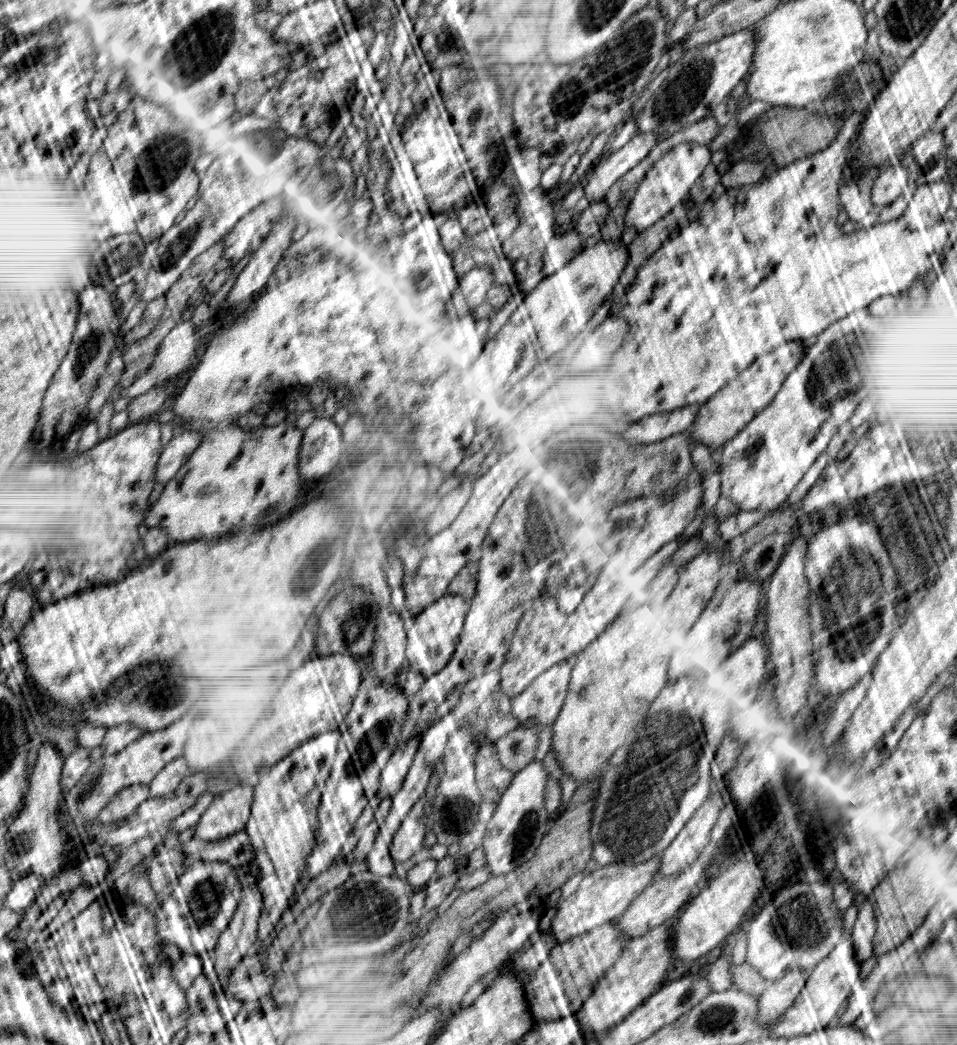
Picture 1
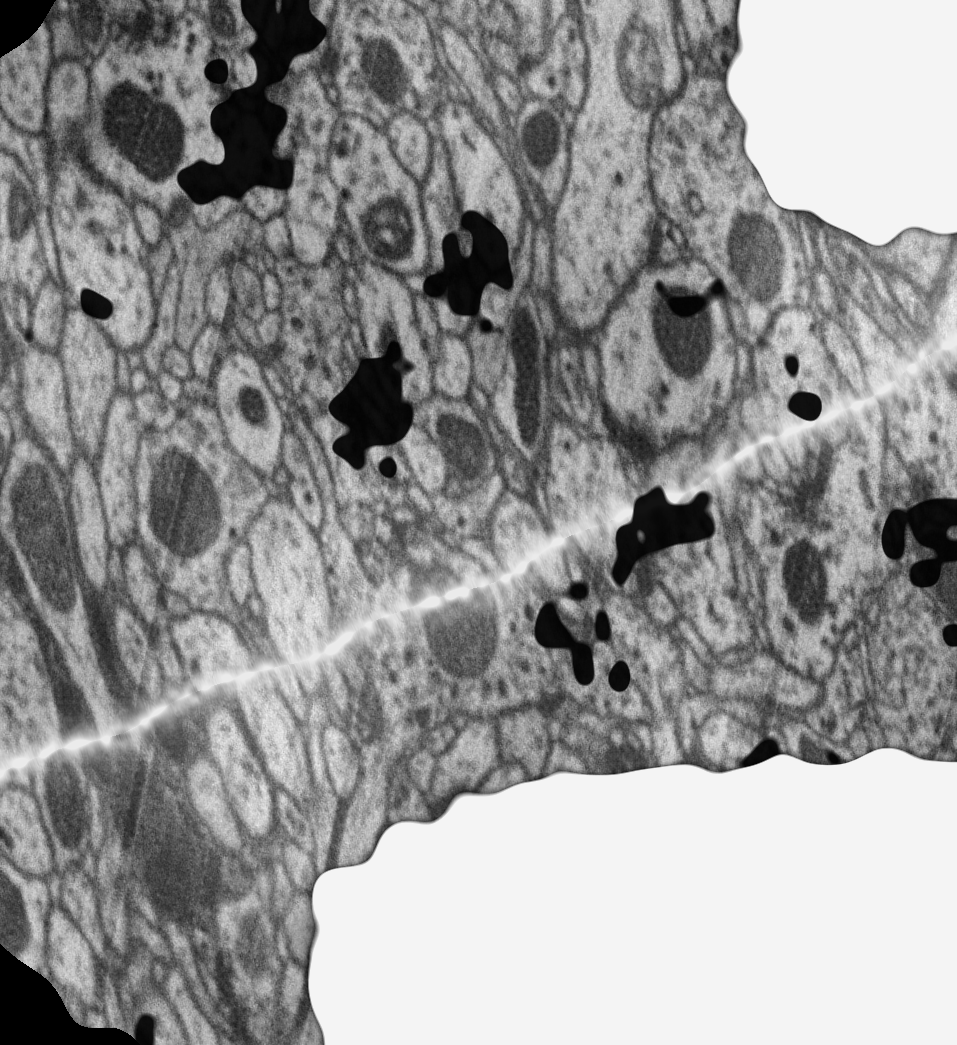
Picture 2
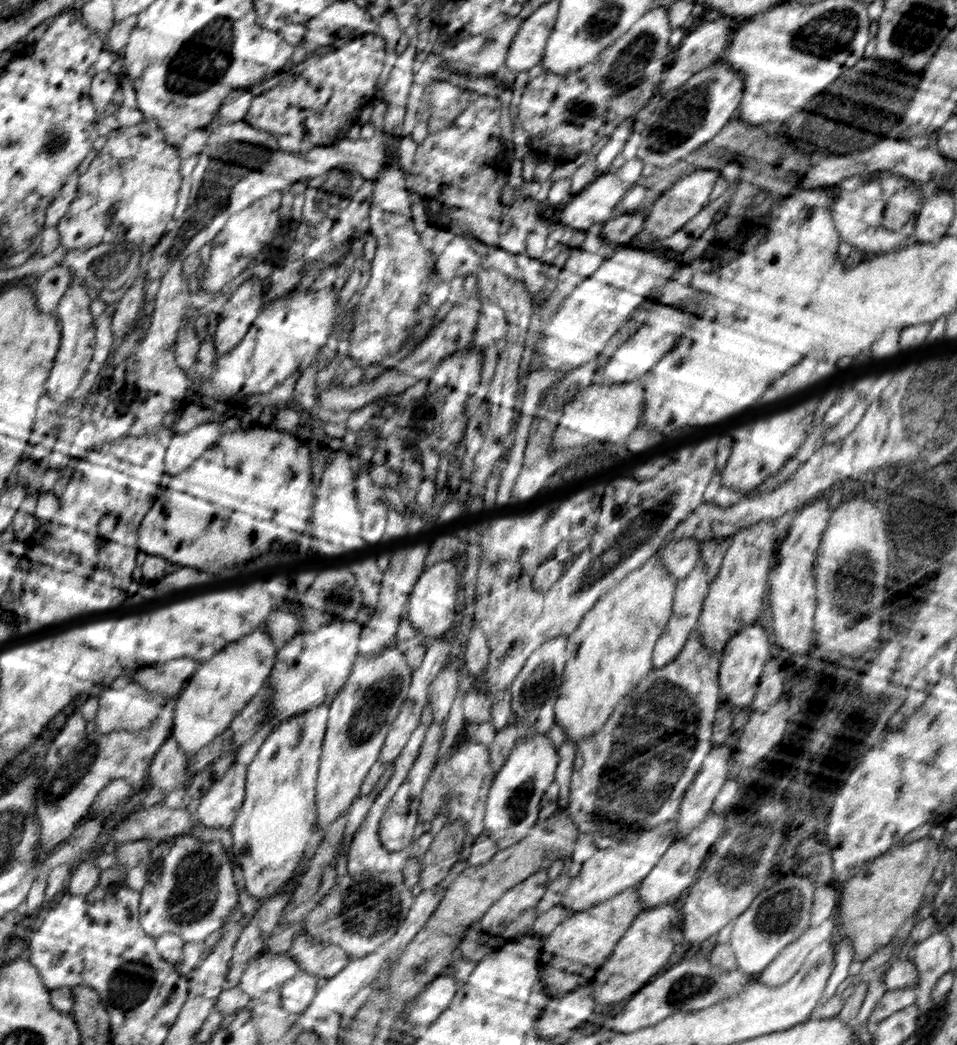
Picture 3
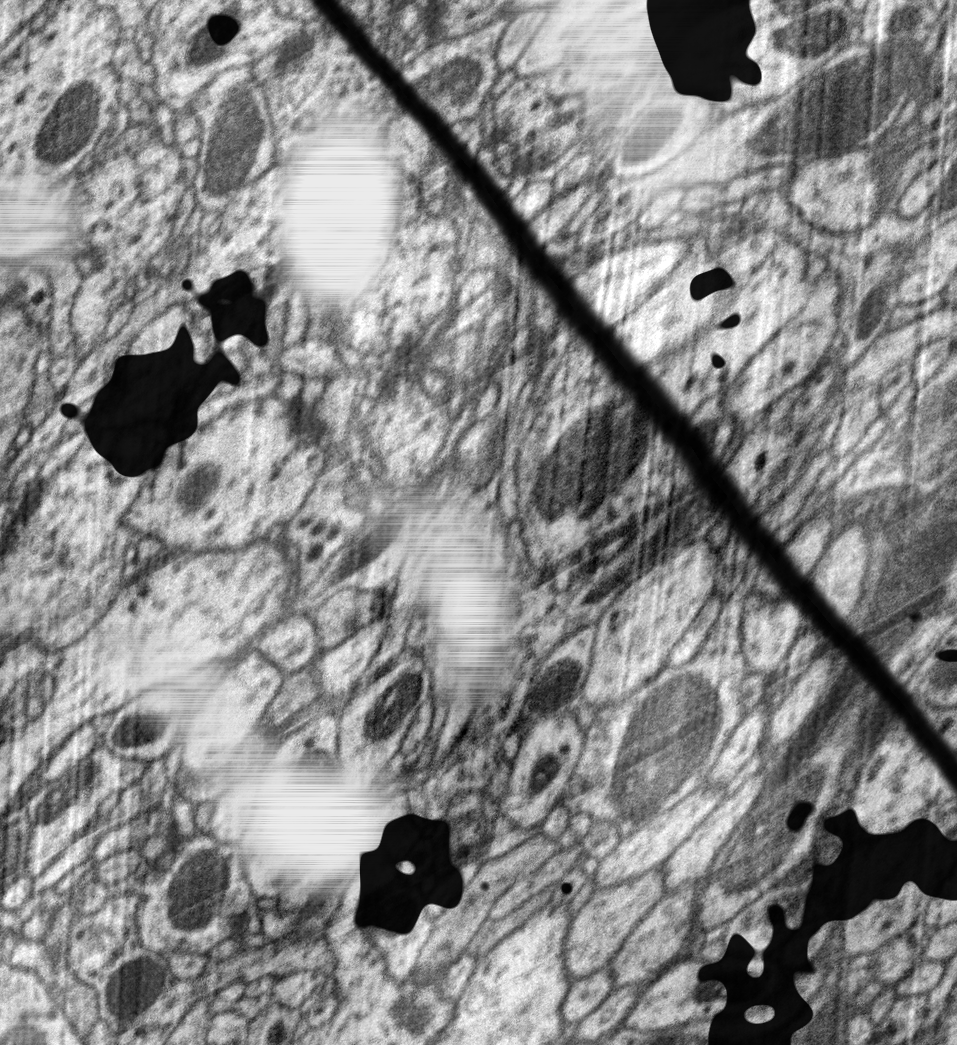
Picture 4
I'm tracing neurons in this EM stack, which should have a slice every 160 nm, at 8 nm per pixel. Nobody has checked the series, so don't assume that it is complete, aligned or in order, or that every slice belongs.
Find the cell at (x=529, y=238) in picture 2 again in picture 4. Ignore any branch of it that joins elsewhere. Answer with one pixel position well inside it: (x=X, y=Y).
(x=293, y=644)

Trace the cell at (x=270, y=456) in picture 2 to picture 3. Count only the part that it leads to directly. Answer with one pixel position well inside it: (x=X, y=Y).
(x=515, y=802)

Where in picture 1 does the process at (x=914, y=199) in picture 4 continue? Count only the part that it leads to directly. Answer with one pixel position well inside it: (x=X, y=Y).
(x=931, y=203)

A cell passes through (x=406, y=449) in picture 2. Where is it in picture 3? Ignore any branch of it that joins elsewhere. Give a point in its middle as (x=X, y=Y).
(x=430, y=610)

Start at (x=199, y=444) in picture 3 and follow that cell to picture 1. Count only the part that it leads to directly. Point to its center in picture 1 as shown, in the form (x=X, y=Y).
(x=182, y=446)

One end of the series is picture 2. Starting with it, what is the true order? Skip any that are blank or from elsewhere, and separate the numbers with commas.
2, 4, 3, 1

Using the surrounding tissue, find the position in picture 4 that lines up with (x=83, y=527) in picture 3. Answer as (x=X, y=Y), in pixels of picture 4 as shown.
(x=81, y=505)

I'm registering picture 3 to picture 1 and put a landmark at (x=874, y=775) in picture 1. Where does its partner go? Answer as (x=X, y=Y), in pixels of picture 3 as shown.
(x=879, y=774)

